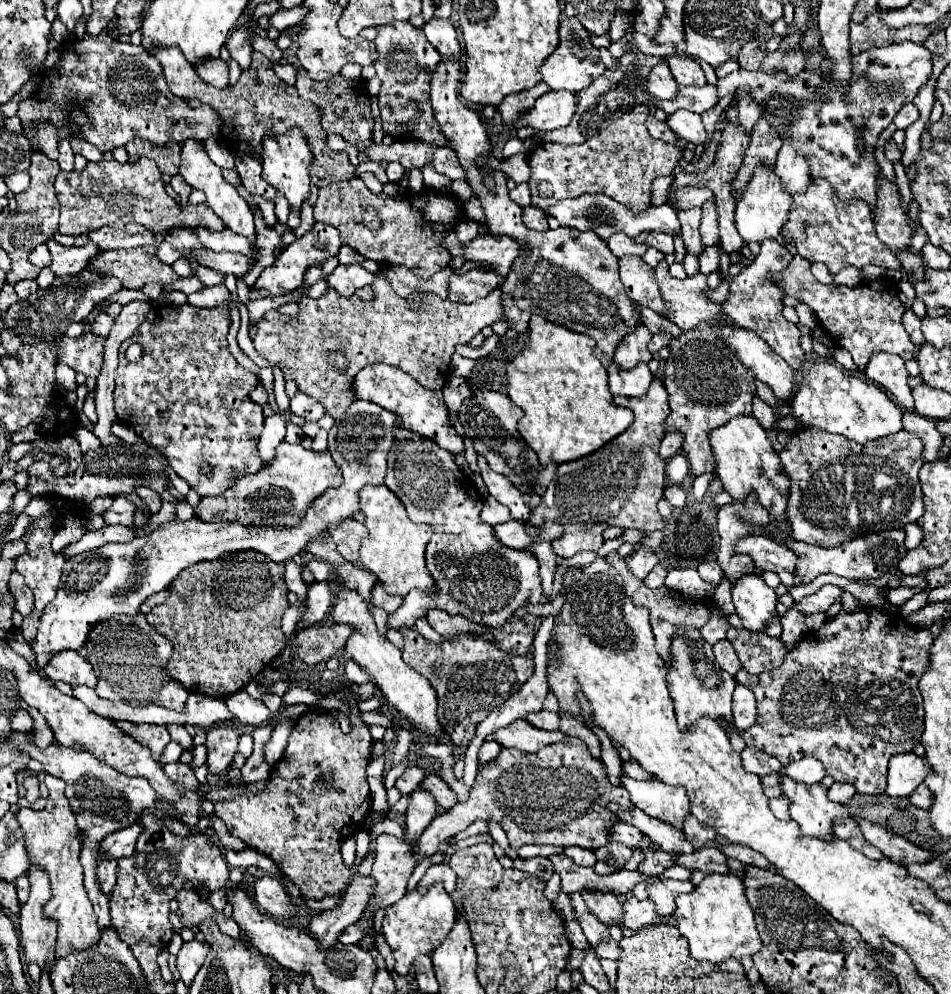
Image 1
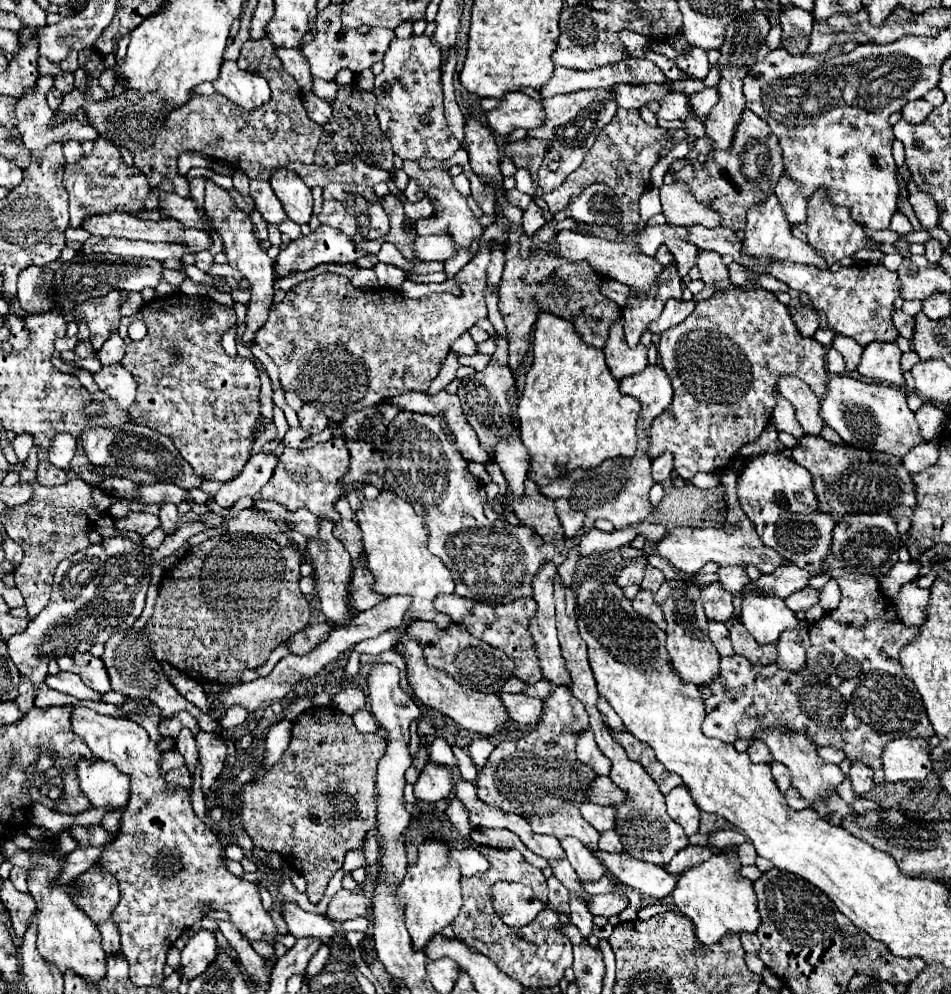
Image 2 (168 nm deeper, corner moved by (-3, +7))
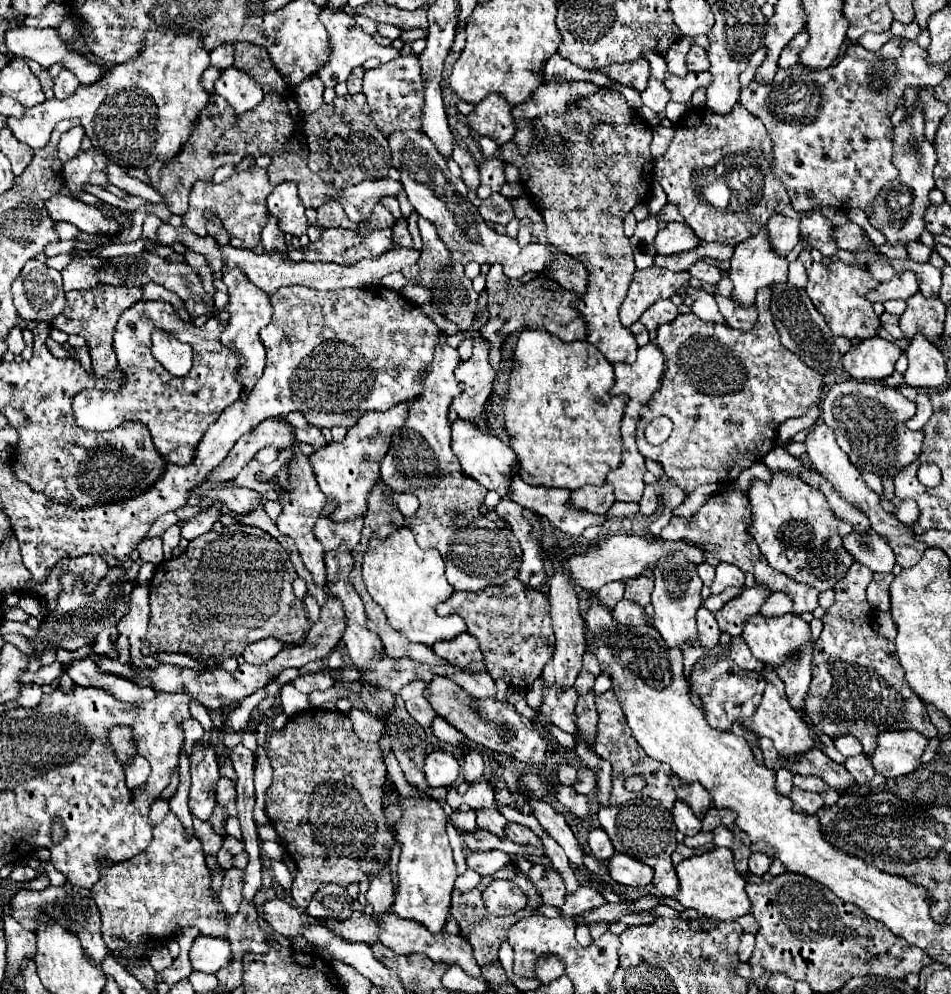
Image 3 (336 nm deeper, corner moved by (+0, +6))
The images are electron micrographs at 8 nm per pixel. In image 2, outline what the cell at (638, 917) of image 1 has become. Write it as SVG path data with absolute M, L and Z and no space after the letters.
M608 892L608 894L596 894L588 900L588 912L600 914L600 916L618 916L622 910L626 910L628 898L622 892Z

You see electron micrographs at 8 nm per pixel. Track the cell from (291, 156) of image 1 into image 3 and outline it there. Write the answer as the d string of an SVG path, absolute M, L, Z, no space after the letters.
M283 181L273 189L267 197L269 213L279 219L279 227L283 233L301 237L307 231L307 217L301 197L297 193L297 183Z

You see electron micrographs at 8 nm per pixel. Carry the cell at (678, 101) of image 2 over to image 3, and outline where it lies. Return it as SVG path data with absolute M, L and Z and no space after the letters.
M649 79L649 85L647 85L647 89L641 93L641 97L643 97L643 105L647 105L649 109L653 109L655 113L661 113L661 111L665 111L665 105L669 103L671 93L669 93L669 89L663 85L663 81L659 81L659 79Z

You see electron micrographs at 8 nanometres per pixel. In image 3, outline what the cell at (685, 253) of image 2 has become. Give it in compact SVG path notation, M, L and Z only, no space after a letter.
M697 259L689 269L687 273L695 279L701 279L705 283L711 283L711 285L717 285L721 281L721 271L715 267L715 265L709 265L705 263L703 259Z

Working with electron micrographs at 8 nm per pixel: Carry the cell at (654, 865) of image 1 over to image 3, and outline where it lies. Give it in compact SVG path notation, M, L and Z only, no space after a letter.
M637 799L631 805L629 803L609 805L609 807L601 805L597 815L599 815L599 825L609 833L613 847L623 855L629 855L653 867L655 869L653 885L661 895L673 897L673 893L677 891L677 873L671 865L671 853L677 847L677 827L673 825L671 813L659 801Z

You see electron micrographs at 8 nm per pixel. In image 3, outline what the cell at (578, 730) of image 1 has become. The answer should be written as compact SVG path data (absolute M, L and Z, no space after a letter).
M579 767L579 783L575 785L577 793L585 793L585 795L595 795L597 789L597 773L591 767Z

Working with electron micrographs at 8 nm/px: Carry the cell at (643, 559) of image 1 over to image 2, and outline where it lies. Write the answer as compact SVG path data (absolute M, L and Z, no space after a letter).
M640 560L640 562L630 562L616 578L616 584L620 584L620 588L624 590L624 596L628 600L632 600L638 590L640 590L640 582L642 582L642 576L644 576L644 568L646 568L646 562Z

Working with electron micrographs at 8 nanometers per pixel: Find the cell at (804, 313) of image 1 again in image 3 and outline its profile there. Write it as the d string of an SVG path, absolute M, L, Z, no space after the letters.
M761 227L761 233L755 233L743 243L735 245L735 251L731 257L731 269L729 269L729 277L735 285L731 297L735 301L741 301L741 305L753 305L757 289L769 287L771 283L787 283L787 267L789 267L789 261L785 259L785 255L775 251L773 243L769 241L767 227Z

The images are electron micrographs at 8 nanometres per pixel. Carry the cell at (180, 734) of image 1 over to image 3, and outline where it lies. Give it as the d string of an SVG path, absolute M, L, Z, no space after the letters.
M181 749L179 755L179 787L175 791L175 795L171 797L171 811L181 819L181 823L185 825L187 831L193 831L191 825L191 811L189 811L189 789L191 789L191 771L189 771L189 757L187 753Z

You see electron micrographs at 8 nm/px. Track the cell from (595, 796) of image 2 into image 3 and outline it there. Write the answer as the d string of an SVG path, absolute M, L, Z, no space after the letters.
M561 763L561 765L557 767L557 777L559 777L559 783L561 783L561 785L573 787L575 781L577 781L577 771L575 771L573 765L565 765L565 763Z

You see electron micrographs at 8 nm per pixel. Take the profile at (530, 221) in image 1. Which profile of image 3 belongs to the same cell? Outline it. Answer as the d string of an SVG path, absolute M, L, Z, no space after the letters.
M523 217L523 219L521 219L521 227L519 227L519 235L517 235L517 241L519 241L521 247L531 241L531 229L533 229L531 219L529 219L529 217Z

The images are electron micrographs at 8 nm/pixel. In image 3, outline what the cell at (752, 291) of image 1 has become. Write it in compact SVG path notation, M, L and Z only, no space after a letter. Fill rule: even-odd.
M763 287L757 291L757 297L755 297L755 307L757 307L757 321L755 321L755 327L749 329L749 331L739 331L739 329L731 329L729 325L725 323L709 323L709 321L703 321L699 319L695 313L679 313L679 317L671 323L665 323L657 329L657 347L661 349L663 357L665 357L665 373L663 373L663 379L661 379L661 389L657 391L657 395L653 395L653 401L649 401L649 405L645 405L645 409L641 409L641 421L639 421L639 427L637 427L637 447L639 447L639 453L645 457L645 459L653 459L657 463L663 465L665 469L665 475L673 477L677 481L677 485L685 491L693 491L695 487L703 485L703 483L731 483L737 479L737 475L749 467L751 463L755 461L761 461L761 457L771 449L775 447L775 433L777 433L777 427L787 421L789 417L799 417L799 415L805 415L813 405L817 405L823 397L823 375L817 371L817 369L811 369L807 367L795 353L791 353L789 349L785 349L779 341L779 333L775 329L775 323L773 323L773 315L769 311L769 305L771 305L771 289L769 287ZM659 415L665 415L673 421L673 433L671 437L661 443L661 445L649 445L645 441L645 427L649 425L649 421L653 421L655 417Z

